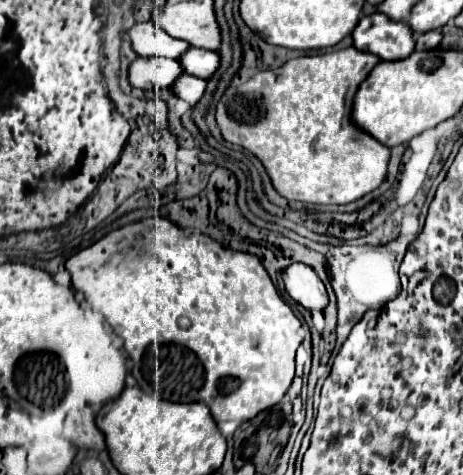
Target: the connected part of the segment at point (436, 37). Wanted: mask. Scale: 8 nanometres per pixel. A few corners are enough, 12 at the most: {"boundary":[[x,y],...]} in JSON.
{"boundary":[[442,30],[416,36],[416,50],[432,50],[442,42]]}

